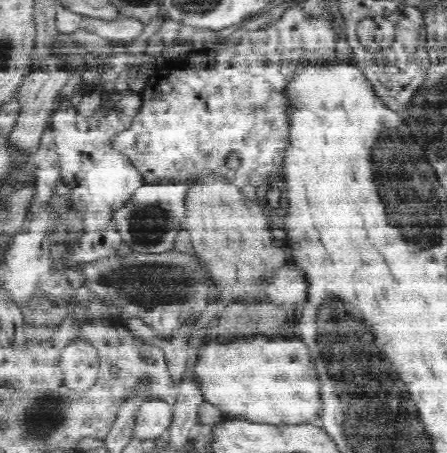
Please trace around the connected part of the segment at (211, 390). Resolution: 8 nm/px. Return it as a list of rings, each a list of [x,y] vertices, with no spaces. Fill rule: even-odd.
[[[270,338],[235,340],[227,346],[213,342],[207,346],[201,358],[196,358],[203,397],[219,407],[225,419],[245,418],[277,426],[318,423],[317,418],[323,414],[323,382],[309,346],[299,338]]]

